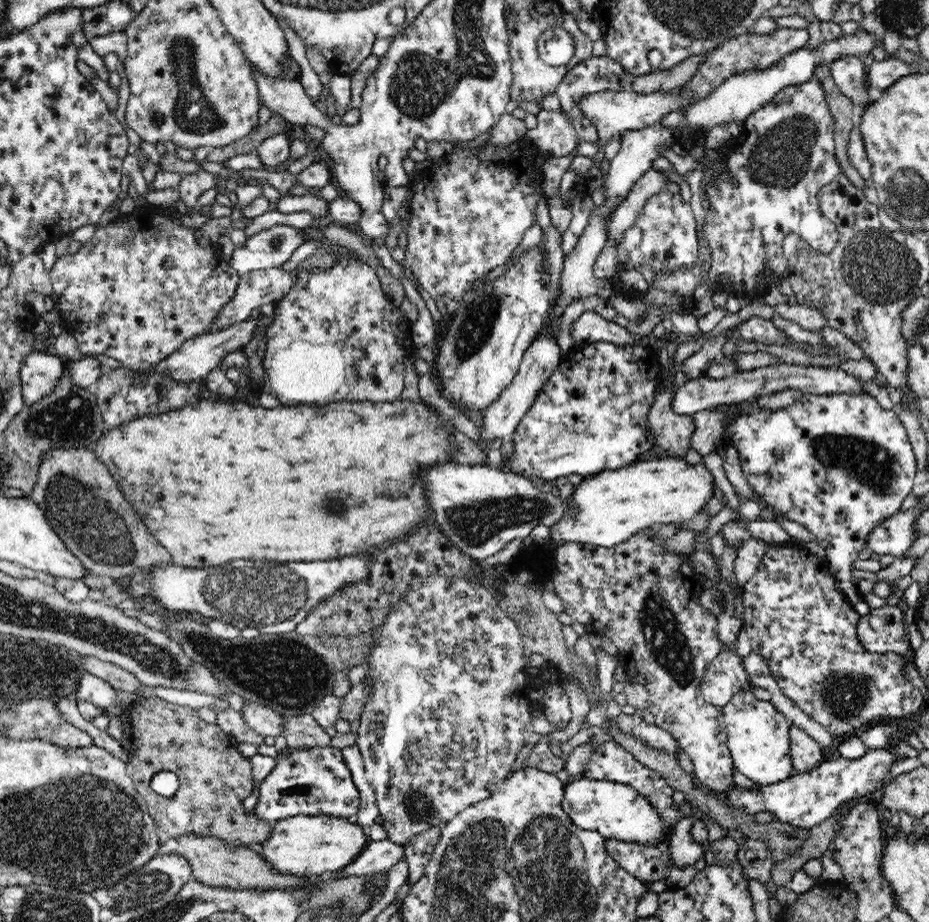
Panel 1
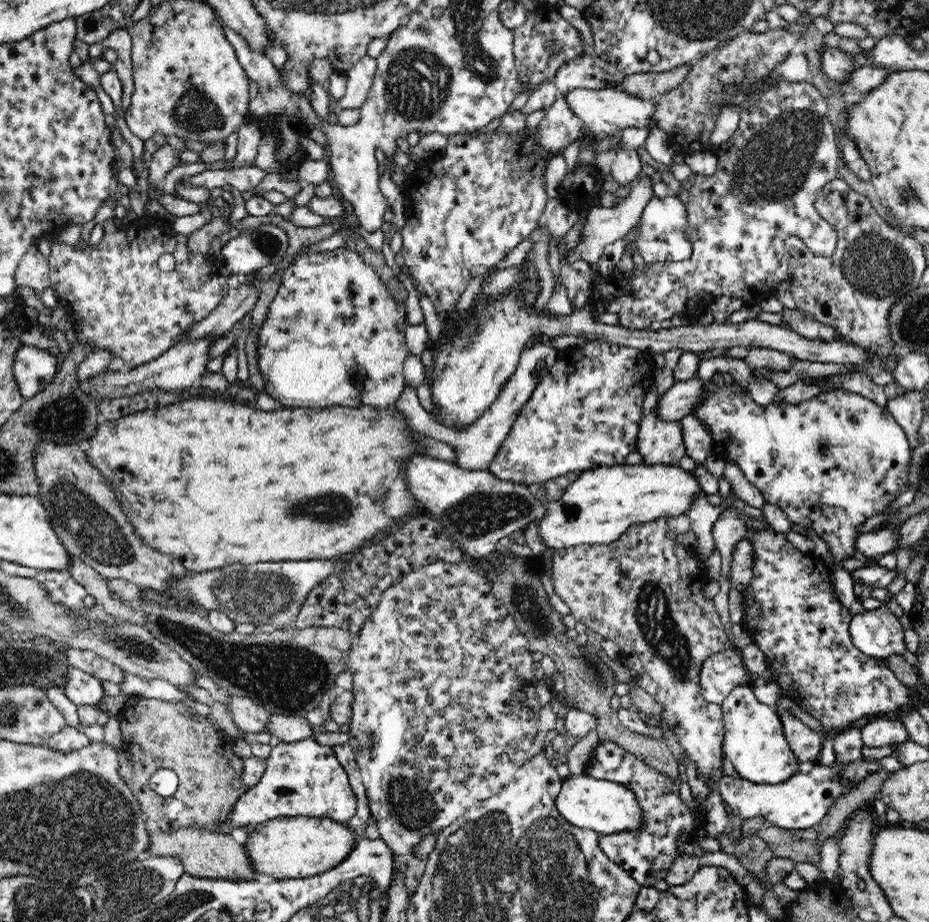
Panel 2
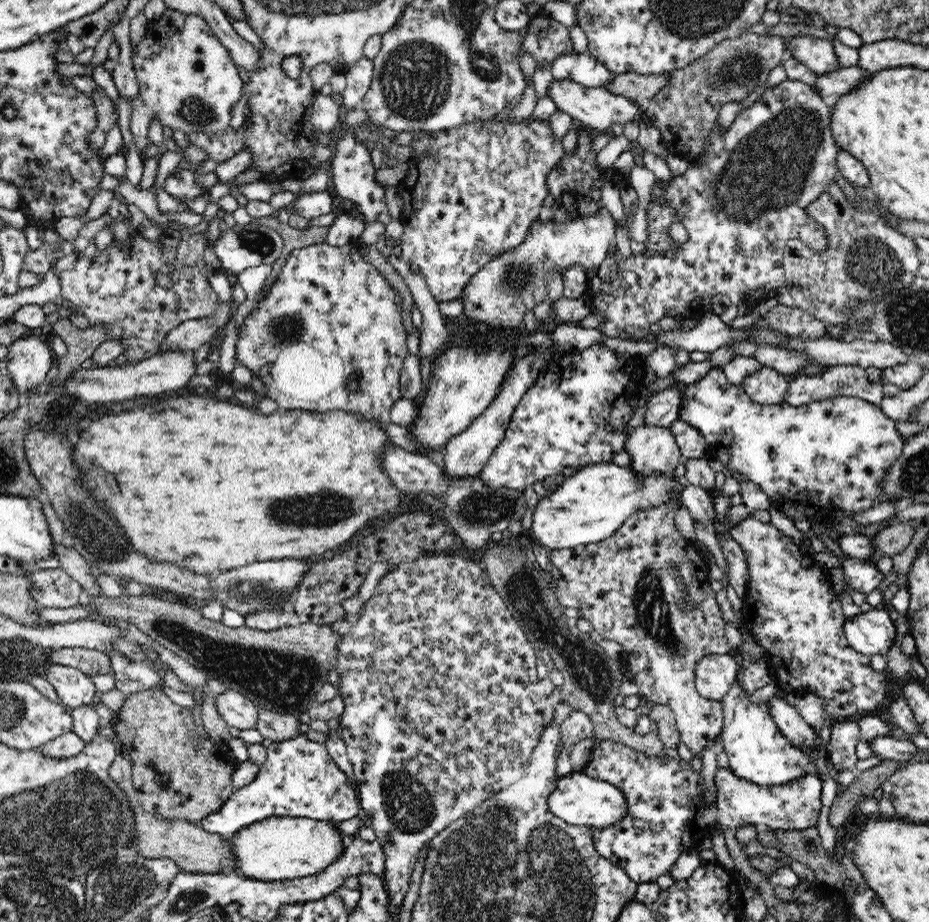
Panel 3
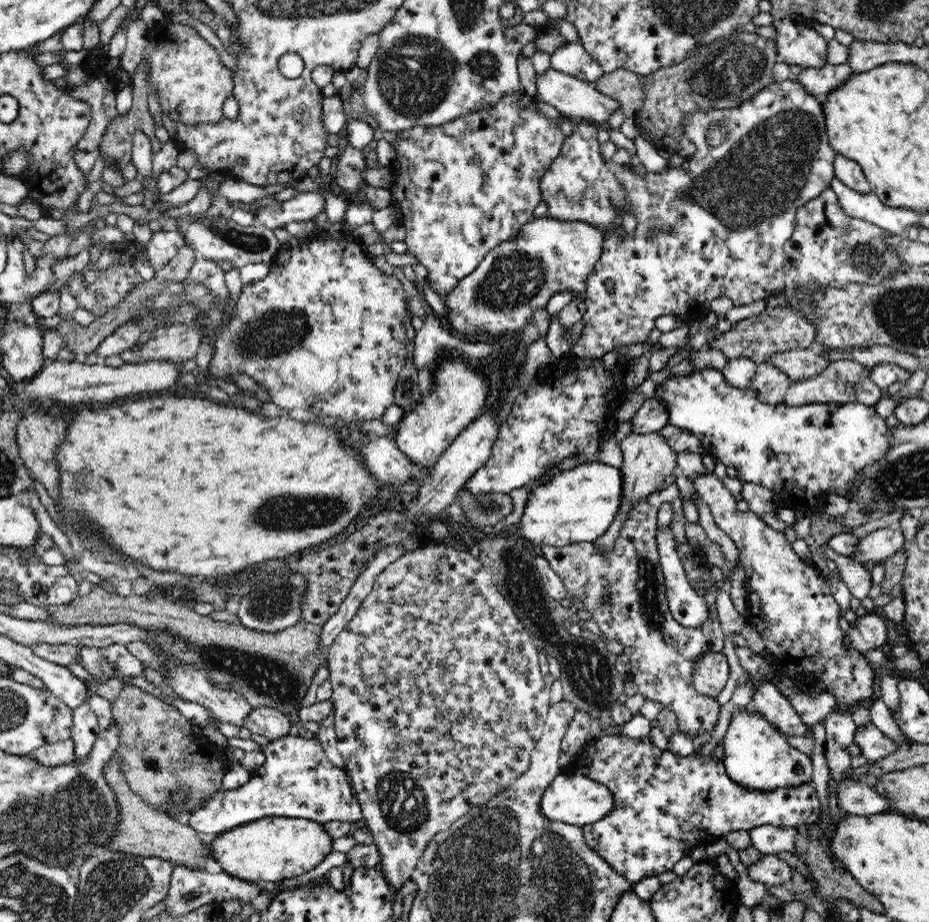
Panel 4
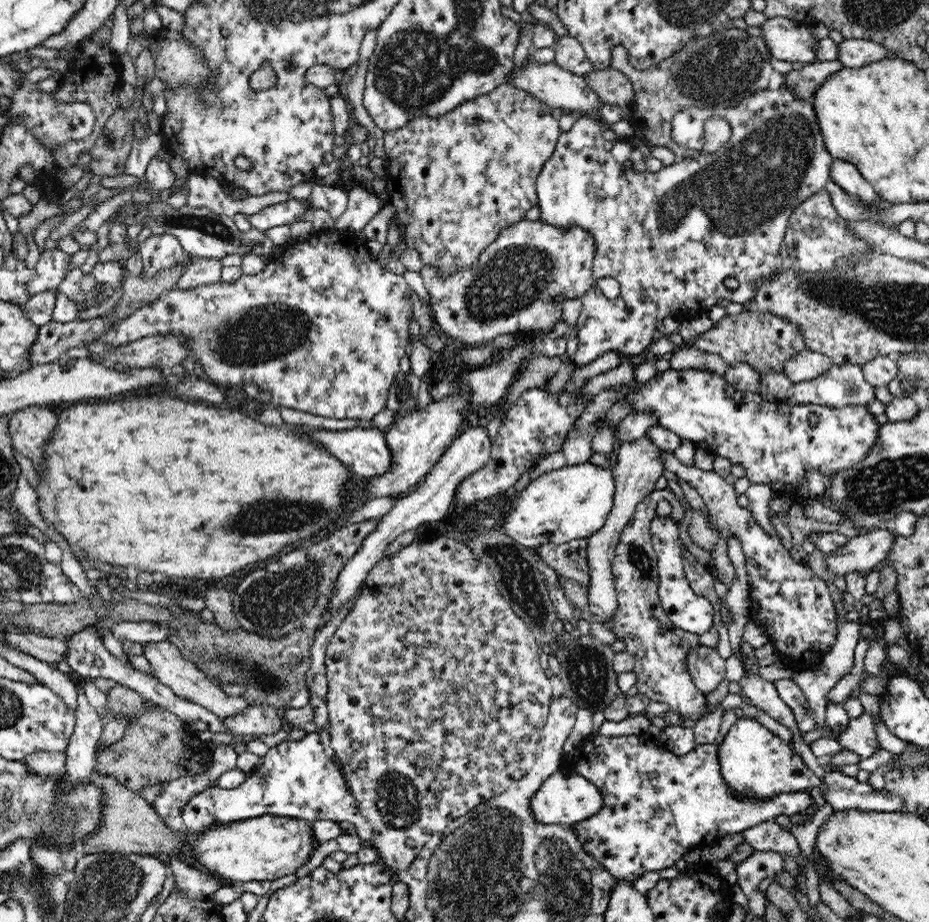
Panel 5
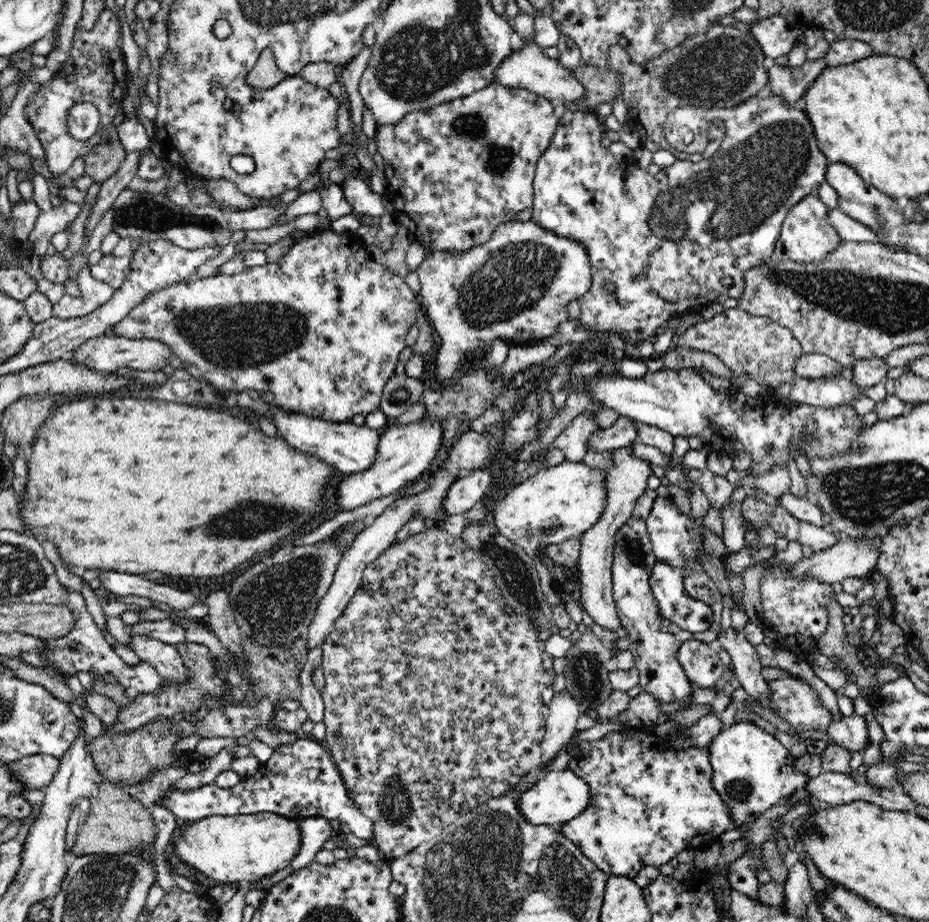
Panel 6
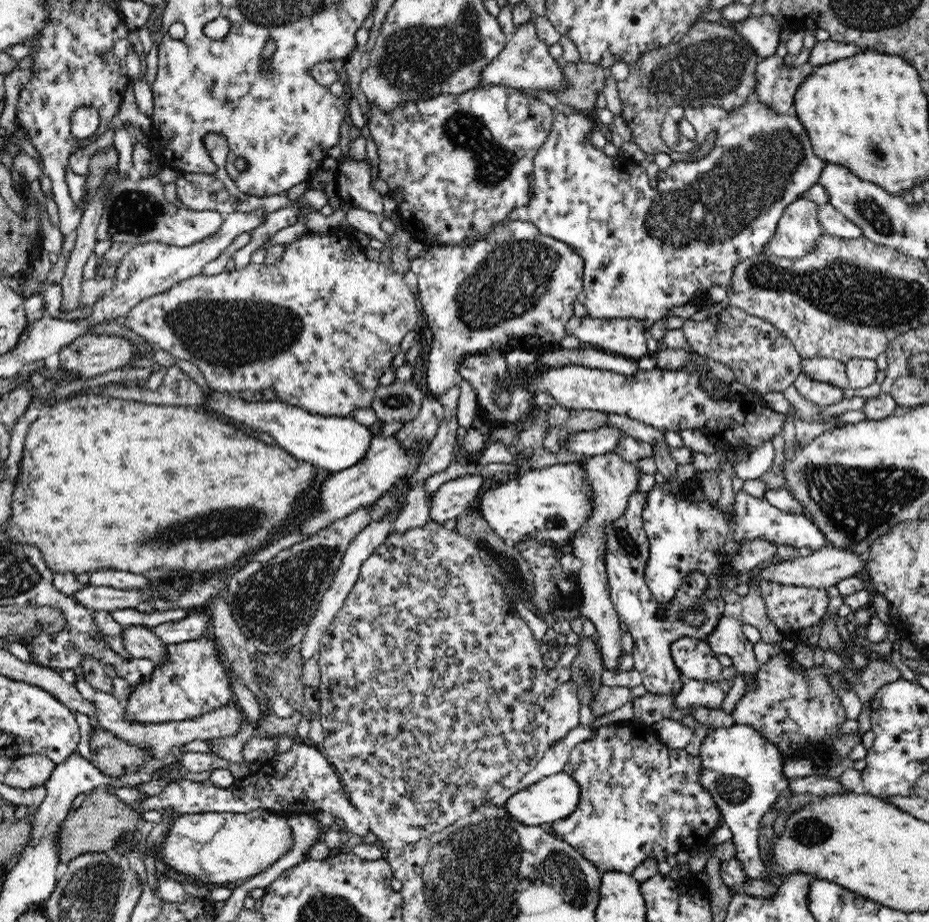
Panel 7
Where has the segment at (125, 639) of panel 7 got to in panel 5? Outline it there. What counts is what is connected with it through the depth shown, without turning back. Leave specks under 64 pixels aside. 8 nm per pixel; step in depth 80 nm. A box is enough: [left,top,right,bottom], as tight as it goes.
[142,641,248,718]

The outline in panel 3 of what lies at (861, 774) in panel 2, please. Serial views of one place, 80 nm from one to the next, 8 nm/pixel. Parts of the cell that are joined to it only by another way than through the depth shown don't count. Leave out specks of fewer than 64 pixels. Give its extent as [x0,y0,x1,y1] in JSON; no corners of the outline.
[582,740,822,883]

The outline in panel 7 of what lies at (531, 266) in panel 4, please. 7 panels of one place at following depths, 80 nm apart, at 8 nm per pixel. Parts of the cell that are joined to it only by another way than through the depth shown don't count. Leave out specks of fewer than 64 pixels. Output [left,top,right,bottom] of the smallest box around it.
[410,219,584,398]

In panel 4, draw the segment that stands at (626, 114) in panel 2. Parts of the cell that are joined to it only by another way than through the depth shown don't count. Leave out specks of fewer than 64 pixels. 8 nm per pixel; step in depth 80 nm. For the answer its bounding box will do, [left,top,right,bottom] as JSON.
[536,69,621,124]

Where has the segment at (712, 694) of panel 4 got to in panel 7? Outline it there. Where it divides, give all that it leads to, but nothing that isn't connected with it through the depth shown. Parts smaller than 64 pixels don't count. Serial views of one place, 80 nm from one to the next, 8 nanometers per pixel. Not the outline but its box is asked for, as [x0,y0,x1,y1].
[671,637,724,683]

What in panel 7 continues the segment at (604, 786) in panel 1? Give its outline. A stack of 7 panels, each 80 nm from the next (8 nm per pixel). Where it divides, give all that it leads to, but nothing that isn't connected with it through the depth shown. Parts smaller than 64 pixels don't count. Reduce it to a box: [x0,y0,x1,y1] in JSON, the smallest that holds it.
[505,770,580,827]

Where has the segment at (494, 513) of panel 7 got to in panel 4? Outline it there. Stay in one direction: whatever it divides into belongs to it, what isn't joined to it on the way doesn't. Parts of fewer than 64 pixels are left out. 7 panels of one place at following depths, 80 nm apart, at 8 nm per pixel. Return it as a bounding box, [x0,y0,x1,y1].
[517,461,622,547]

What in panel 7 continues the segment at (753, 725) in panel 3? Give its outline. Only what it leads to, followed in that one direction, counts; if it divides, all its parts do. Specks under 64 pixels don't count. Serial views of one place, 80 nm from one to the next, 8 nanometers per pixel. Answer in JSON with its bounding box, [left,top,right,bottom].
[699,725,790,880]

